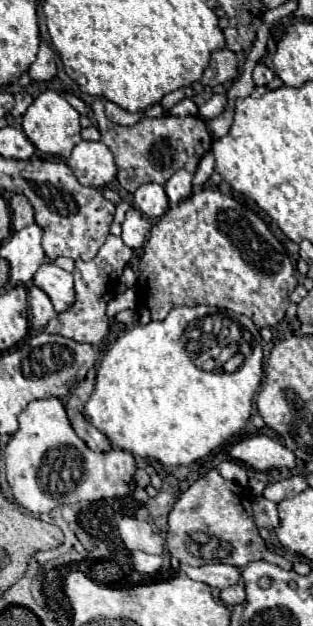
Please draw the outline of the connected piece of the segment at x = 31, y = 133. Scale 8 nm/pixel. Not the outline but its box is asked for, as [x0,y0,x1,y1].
[22,90,82,160]

